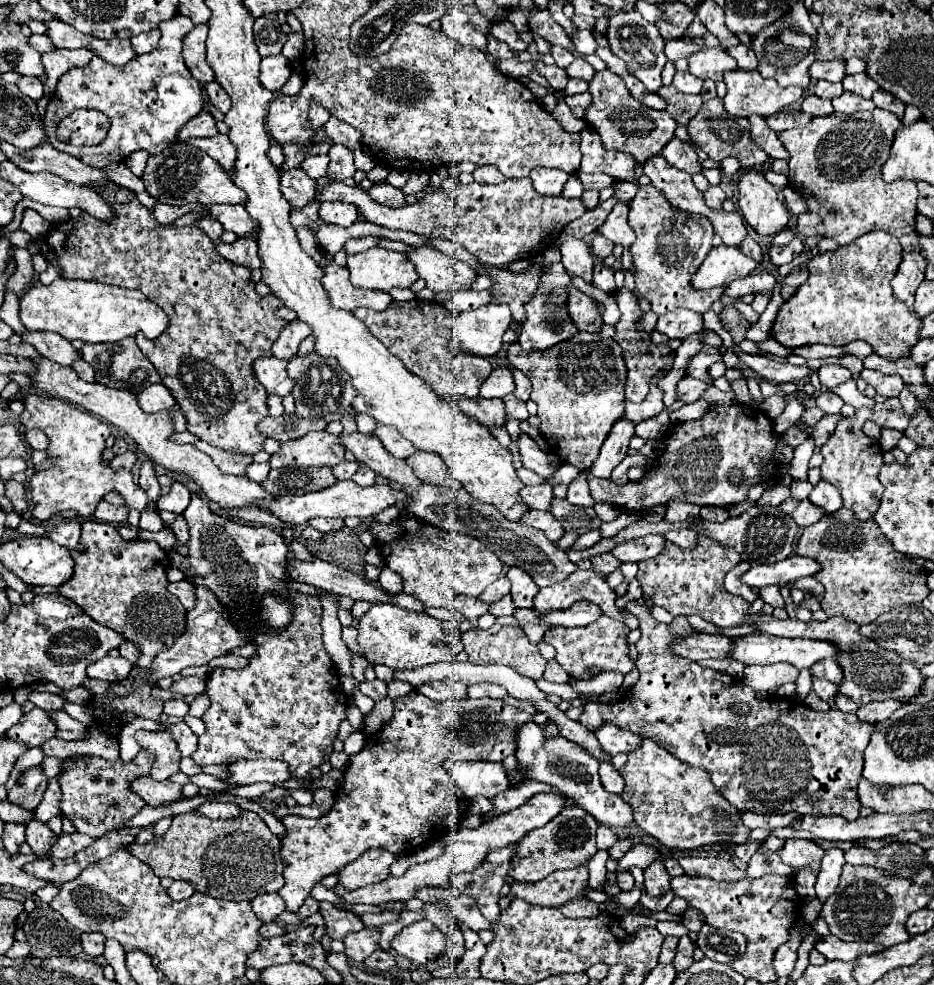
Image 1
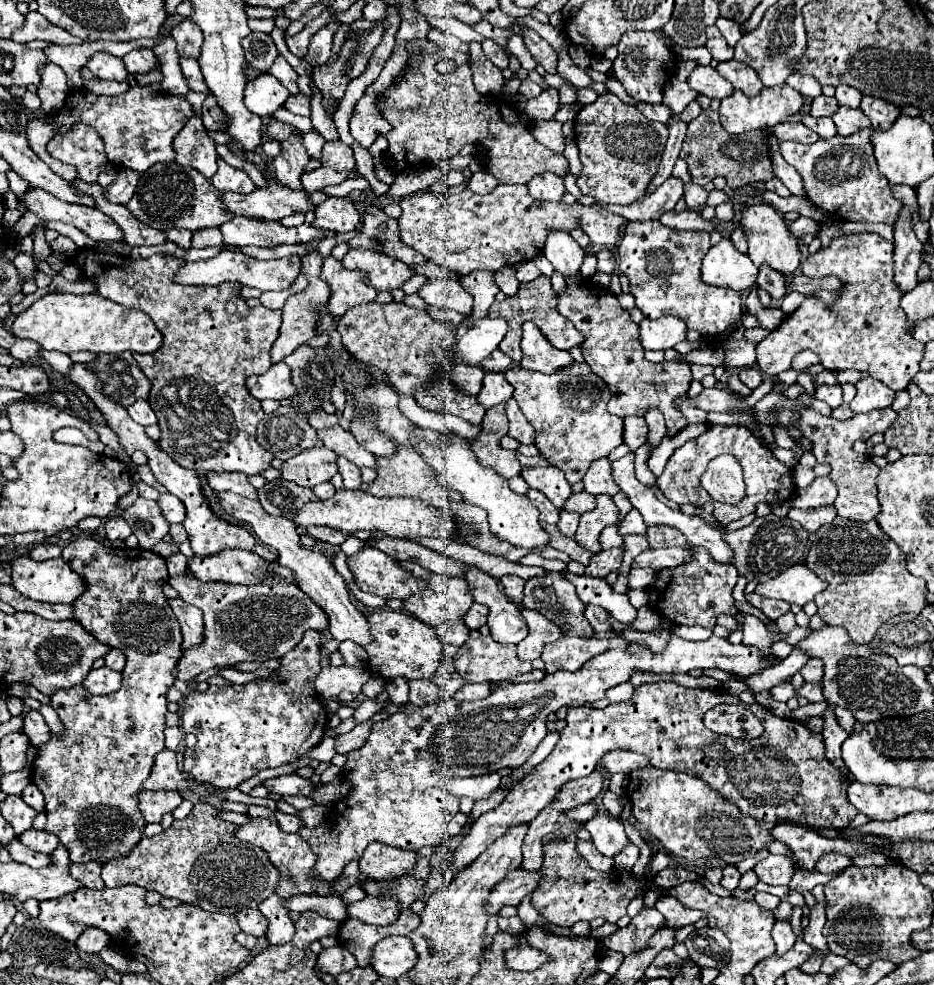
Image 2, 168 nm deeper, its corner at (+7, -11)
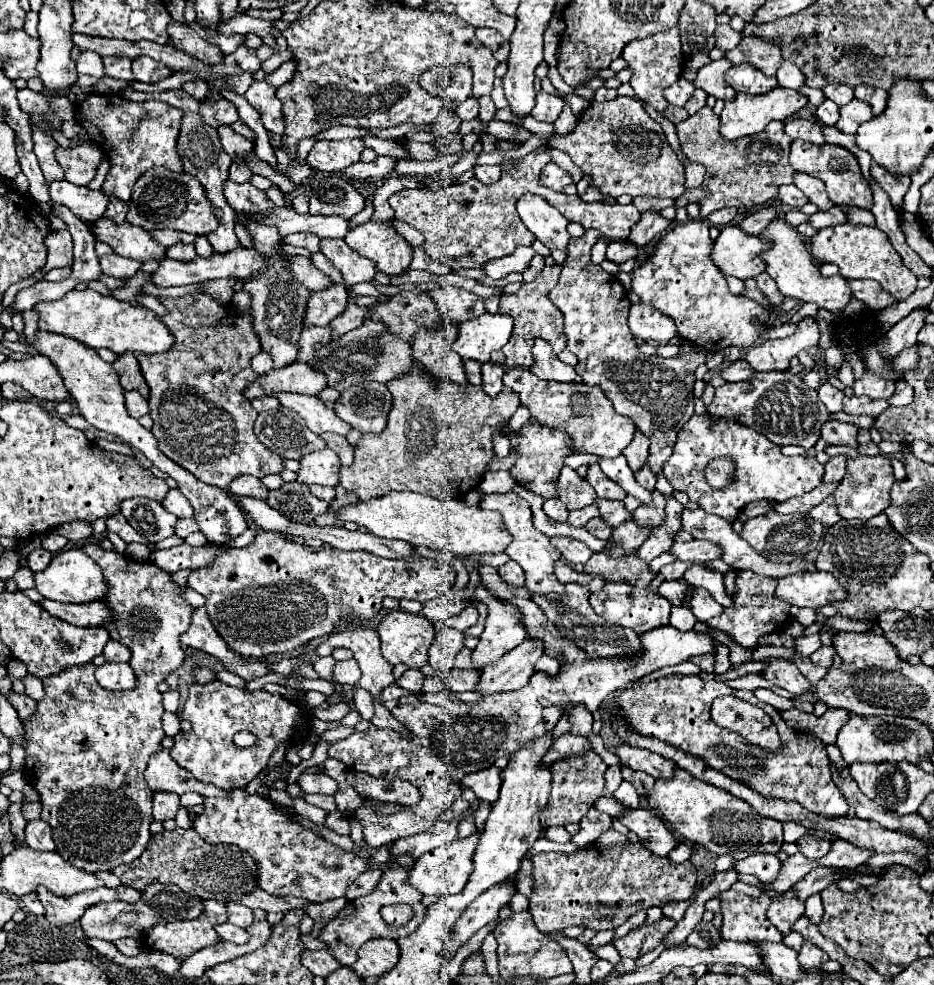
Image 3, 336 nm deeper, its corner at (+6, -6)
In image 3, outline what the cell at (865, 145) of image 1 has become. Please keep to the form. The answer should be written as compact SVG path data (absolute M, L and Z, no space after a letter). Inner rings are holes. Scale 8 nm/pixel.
M794 140L792 148L790 148L790 164L796 172L804 172L804 174L810 174L810 176L822 180L826 184L826 192L834 204L850 204L850 206L858 206L864 210L872 208L870 186L862 178L860 166L858 166L854 154L850 154L846 148L834 146L834 144L814 146L814 144L808 144L802 140Z

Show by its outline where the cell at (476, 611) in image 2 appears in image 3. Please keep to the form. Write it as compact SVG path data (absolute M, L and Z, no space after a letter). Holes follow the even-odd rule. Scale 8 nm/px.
M470 604L470 606L466 606L458 616L446 620L444 624L446 624L446 626L452 626L452 628L456 628L456 630L460 630L460 632L464 632L464 630L470 628L476 620L478 620L478 612L476 612L476 608Z

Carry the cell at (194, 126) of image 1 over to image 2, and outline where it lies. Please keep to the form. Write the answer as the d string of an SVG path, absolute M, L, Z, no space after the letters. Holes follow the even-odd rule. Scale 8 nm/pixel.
M195 115L187 121L187 125L175 137L173 149L177 153L175 161L201 171L207 179L217 171L219 155L215 151L215 141L207 135L201 117Z

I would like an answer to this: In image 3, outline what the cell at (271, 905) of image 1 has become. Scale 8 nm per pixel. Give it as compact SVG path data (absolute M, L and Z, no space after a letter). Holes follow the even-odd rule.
M228 902L226 904L226 912L228 912L228 922L234 924L234 926L246 928L252 922L252 910L246 908L246 906L242 906L242 904Z

